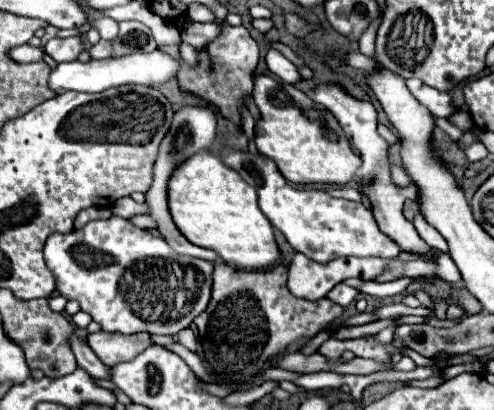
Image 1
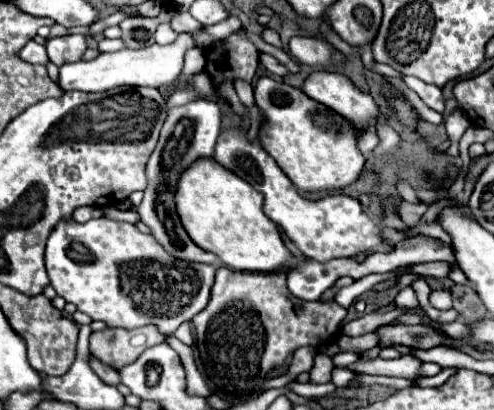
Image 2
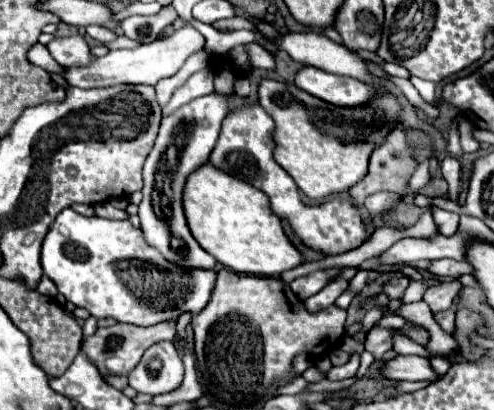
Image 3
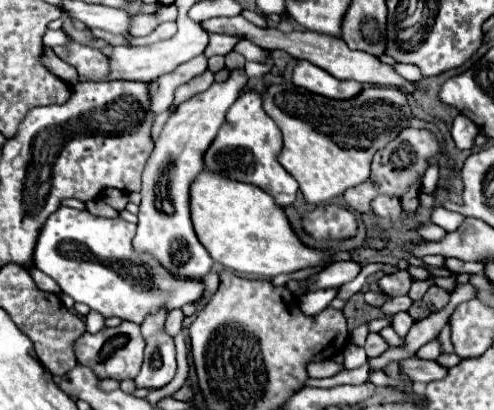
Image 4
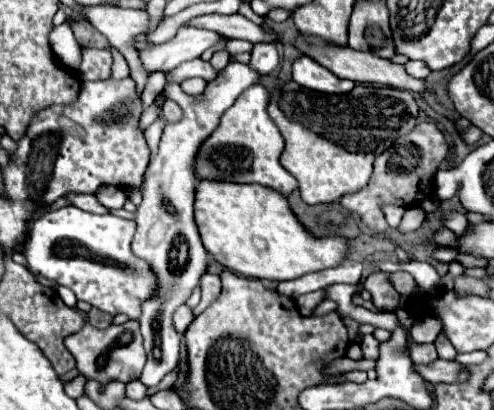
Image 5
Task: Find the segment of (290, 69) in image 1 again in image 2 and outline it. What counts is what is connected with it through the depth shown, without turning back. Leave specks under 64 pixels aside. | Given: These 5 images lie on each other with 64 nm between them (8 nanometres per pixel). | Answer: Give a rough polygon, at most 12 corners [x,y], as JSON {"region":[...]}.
{"region":[[258,54],[260,64],[278,76],[288,74],[286,66],[282,66],[274,56]]}

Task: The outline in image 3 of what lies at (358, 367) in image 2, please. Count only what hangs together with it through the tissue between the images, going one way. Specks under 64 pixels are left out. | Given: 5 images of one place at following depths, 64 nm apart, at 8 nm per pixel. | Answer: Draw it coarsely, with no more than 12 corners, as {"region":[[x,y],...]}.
{"region":[[400,356],[384,364],[390,380],[436,380],[422,356]]}

